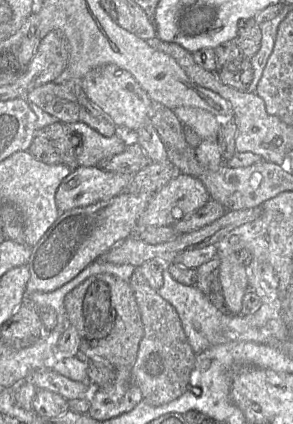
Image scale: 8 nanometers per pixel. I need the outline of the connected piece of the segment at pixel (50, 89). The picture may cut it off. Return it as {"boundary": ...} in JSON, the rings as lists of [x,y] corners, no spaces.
{"boundary":[[[50,82],[31,90],[25,99],[57,118],[58,122],[70,124],[80,121],[79,104],[70,86]]]}

